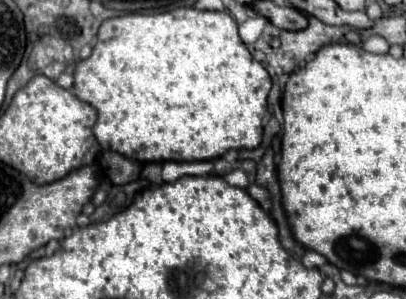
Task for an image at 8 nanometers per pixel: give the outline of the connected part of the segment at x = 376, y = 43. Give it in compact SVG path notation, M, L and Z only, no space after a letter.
M370 36L370 38L362 44L362 48L364 48L366 52L372 52L372 54L386 54L388 48L390 48L390 44L388 44L382 36Z

